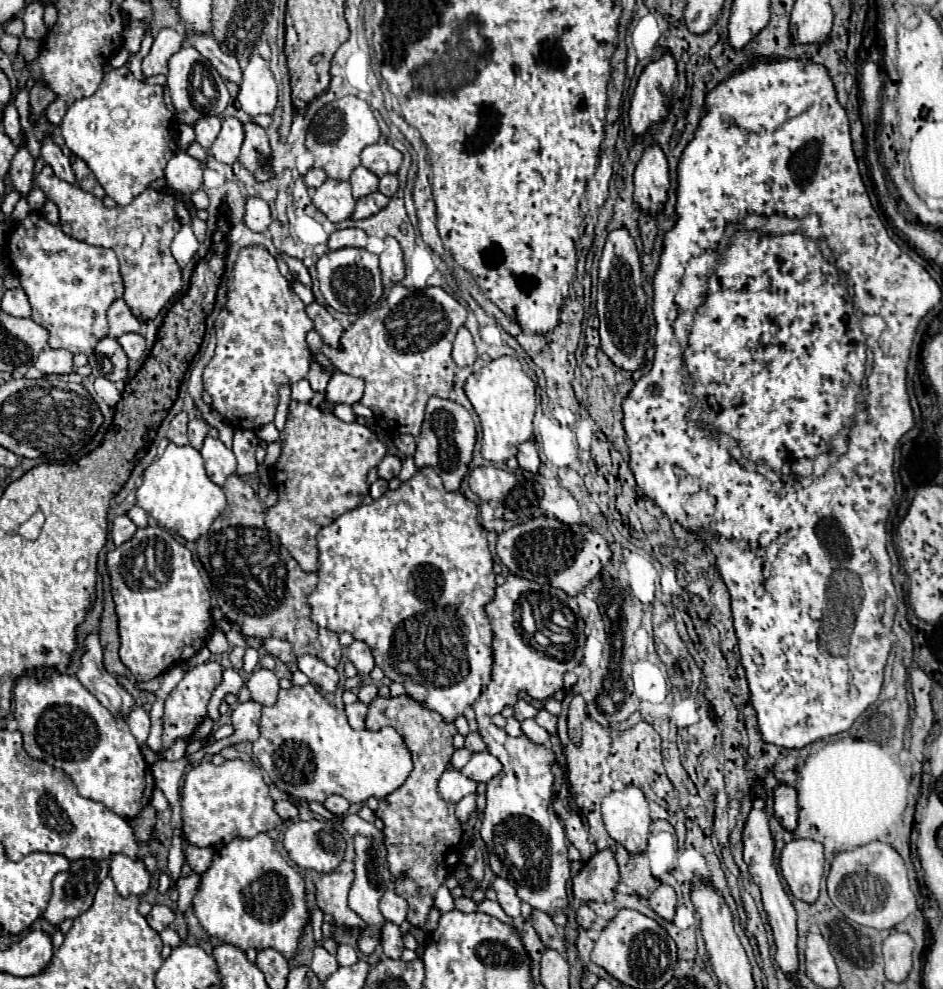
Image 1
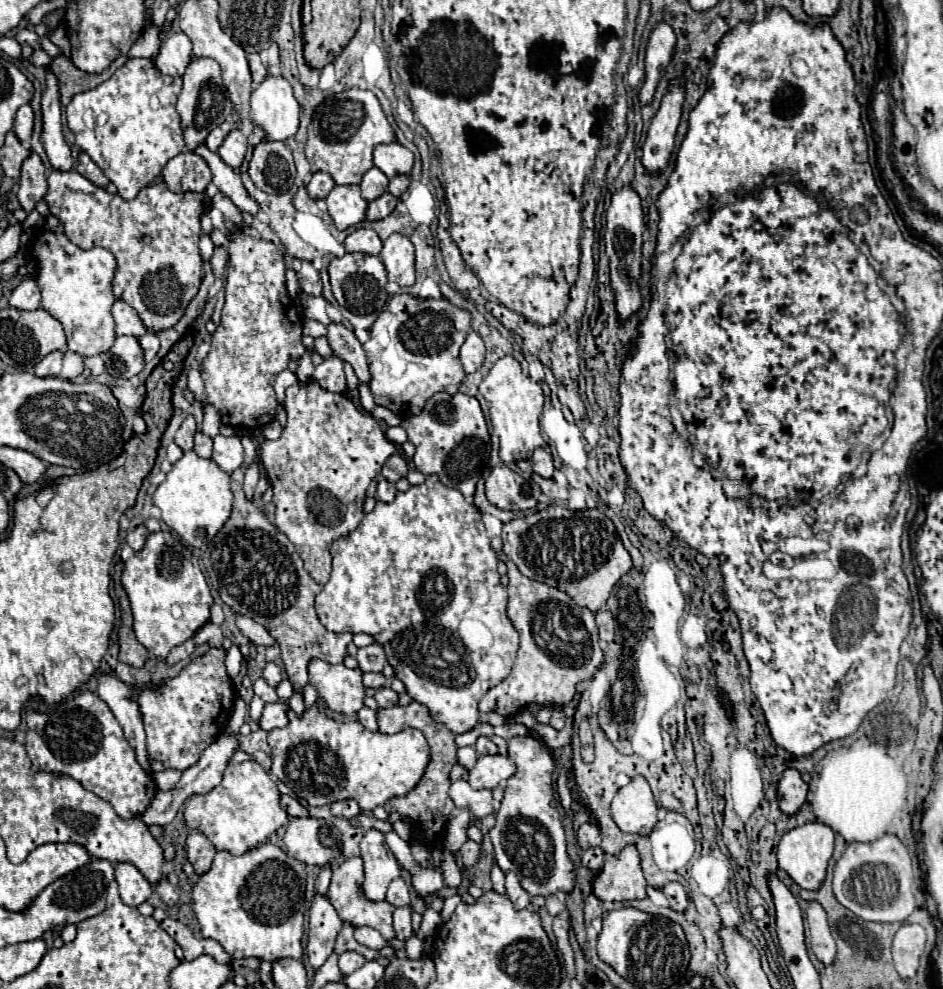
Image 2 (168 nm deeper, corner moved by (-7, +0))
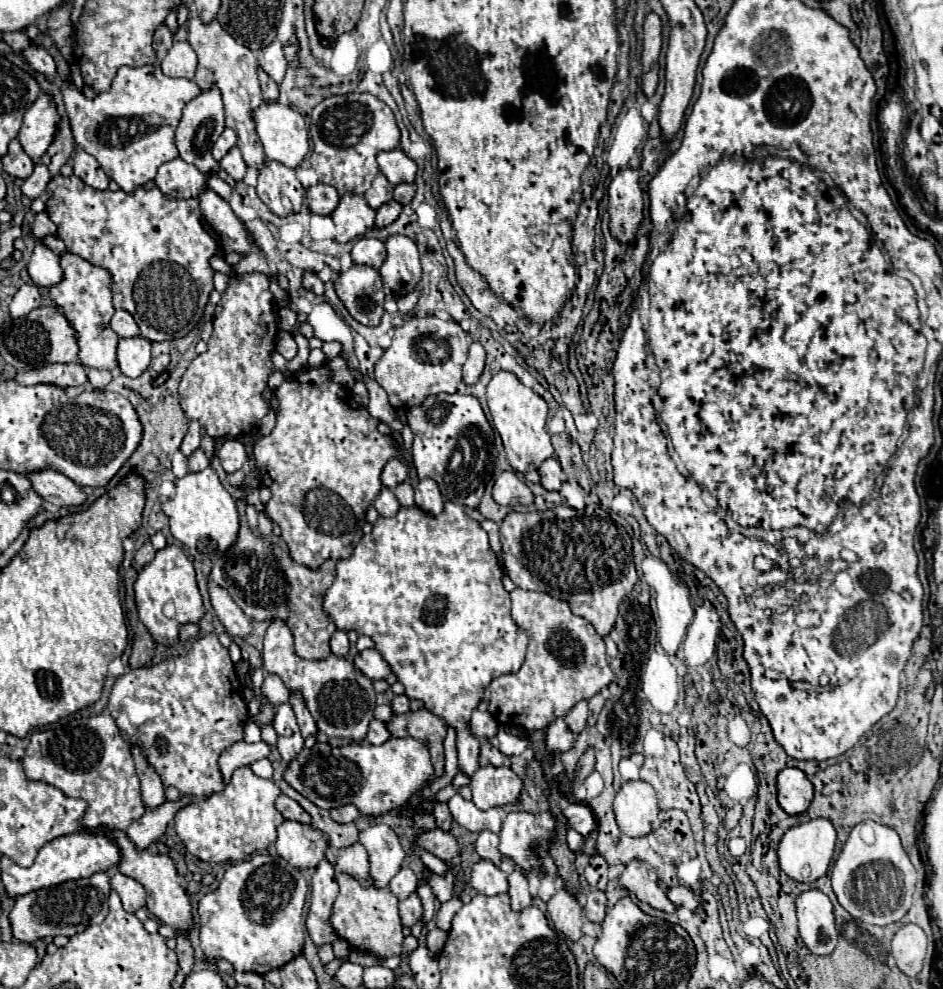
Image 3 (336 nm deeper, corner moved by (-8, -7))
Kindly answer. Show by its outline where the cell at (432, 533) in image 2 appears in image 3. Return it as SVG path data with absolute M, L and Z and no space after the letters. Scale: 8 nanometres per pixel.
M445 502L445 510L439 516L429 516L427 512L423 512L417 506L409 506L409 508L399 508L399 512L391 518L377 518L377 522L373 524L373 532L365 534L361 538L361 542L355 546L353 554L345 560L337 562L337 576L333 586L325 592L323 598L325 604L325 612L329 612L329 616L333 618L335 626L339 630L355 630L357 634L367 634L375 640L377 650L383 654L383 658L387 660L389 668L393 670L393 674L397 676L397 680L405 686L405 694L409 698L417 698L425 702L425 708L433 714L437 714L439 718L443 718L449 726L453 726L457 730L457 754L459 754L459 772L463 772L465 776L473 776L473 772L479 768L479 740L469 732L469 716L471 712L477 708L477 704L481 702L481 696L485 692L485 688L489 686L491 680L495 680L501 674L509 674L509 672L517 672L525 660L525 650L527 650L527 634L513 622L511 618L511 600L509 600L509 592L503 588L501 584L501 568L497 564L495 552L489 546L487 540L487 532L479 526L479 522L471 520L465 514L465 506L461 504L453 504L453 502Z

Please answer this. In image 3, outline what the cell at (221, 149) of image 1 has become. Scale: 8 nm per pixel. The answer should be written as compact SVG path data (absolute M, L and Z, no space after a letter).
M231 148L231 150L221 158L219 164L221 164L221 168L223 168L235 182L239 182L239 180L245 178L247 166L245 166L245 162L243 162L243 156L241 156L239 148Z

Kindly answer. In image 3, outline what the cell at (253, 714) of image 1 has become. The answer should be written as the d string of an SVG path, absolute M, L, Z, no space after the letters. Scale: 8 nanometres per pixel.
M281 704L281 708L277 710L275 714L275 720L273 720L273 728L279 736L291 736L293 732L299 730L297 726L297 720L295 720L295 714L293 714L293 708L291 704Z

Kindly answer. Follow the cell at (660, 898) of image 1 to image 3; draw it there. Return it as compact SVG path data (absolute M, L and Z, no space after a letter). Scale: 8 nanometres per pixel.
M673 886L667 890L667 896L669 900L673 900L673 904L681 906L681 908L689 908L689 910L695 910L699 906L699 900L697 896L693 894L691 888L687 886Z

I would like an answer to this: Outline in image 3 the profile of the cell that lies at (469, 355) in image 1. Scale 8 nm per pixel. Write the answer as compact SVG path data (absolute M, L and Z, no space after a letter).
M473 342L469 346L469 358L463 364L463 382L475 384L483 372L483 366L485 366L485 350L479 342Z

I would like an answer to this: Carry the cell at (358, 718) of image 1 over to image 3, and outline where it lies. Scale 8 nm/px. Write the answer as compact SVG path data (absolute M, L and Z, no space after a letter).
M371 720L369 724L369 732L367 732L367 740L375 746L387 742L391 738L391 732L387 730L387 724L385 722L379 722L379 720Z

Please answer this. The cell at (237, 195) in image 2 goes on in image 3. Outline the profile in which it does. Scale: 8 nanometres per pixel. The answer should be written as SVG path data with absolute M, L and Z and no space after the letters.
M211 176L209 178L209 182L207 182L207 188L209 190L213 190L213 192L217 192L221 198L229 198L229 194L231 194L231 186L225 182L225 180L221 180L221 178L217 178L217 176Z

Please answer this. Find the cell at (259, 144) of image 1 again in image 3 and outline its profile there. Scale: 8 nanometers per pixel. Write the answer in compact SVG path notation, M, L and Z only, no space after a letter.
M267 162L267 166L259 172L259 184L257 194L263 200L263 204L277 216L287 216L287 210L283 208L281 200L287 198L293 204L293 212L299 212L305 188L295 176L295 170L285 168L277 162Z

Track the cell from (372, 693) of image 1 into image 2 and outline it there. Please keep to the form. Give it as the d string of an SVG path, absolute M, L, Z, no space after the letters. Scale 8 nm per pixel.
M380 687L380 689L376 691L374 699L376 699L378 707L392 707L392 705L398 703L398 695L396 695L390 687Z

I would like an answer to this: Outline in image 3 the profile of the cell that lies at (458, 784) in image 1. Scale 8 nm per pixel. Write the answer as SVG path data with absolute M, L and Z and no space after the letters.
M455 794L447 806L449 806L453 820L471 832L481 832L481 830L491 830L495 834L501 832L499 808L479 810L473 802L463 800L459 794Z

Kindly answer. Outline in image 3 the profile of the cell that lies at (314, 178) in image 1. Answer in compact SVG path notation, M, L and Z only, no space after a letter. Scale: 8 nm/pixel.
M315 184L315 186L307 188L307 204L309 204L309 210L313 214L331 216L339 204L339 194L333 186Z

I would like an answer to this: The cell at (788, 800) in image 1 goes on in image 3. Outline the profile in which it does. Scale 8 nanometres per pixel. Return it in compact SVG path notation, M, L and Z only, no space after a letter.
M783 768L777 776L777 788L779 804L791 816L803 814L813 800L813 784L799 768Z

